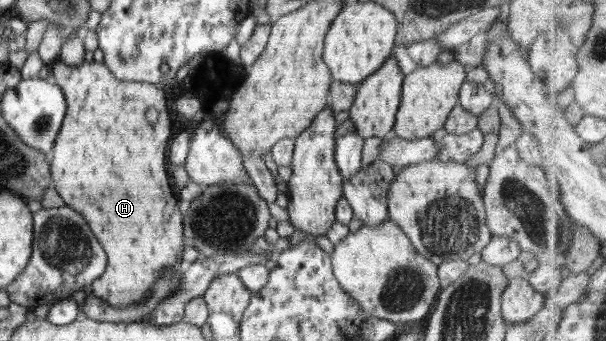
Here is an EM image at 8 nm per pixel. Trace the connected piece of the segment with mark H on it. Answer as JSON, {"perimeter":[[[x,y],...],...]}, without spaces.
{"perimeter":[[[57,60],[51,74],[50,78],[55,84],[61,87],[67,103],[65,118],[52,148],[53,158],[50,161],[51,178],[53,180],[52,186],[57,189],[59,196],[61,196],[66,206],[77,210],[77,212],[87,220],[87,224],[91,226],[93,234],[108,256],[105,272],[101,276],[98,276],[91,284],[92,292],[96,297],[105,300],[105,302],[109,302],[113,308],[119,308],[119,310],[121,310],[121,308],[131,308],[131,306],[135,306],[135,304],[143,304],[145,300],[149,300],[151,290],[155,288],[157,280],[161,278],[161,274],[163,274],[167,268],[171,268],[171,270],[178,270],[180,268],[183,252],[182,208],[179,206],[179,199],[173,194],[173,188],[171,188],[171,182],[169,182],[169,174],[167,174],[167,168],[165,168],[165,166],[167,166],[169,138],[176,132],[173,132],[173,128],[171,128],[171,116],[167,110],[163,83],[153,84],[151,82],[119,80],[109,71],[109,68],[104,63],[101,64],[101,62],[95,61],[85,62],[80,66],[70,66]]]}

